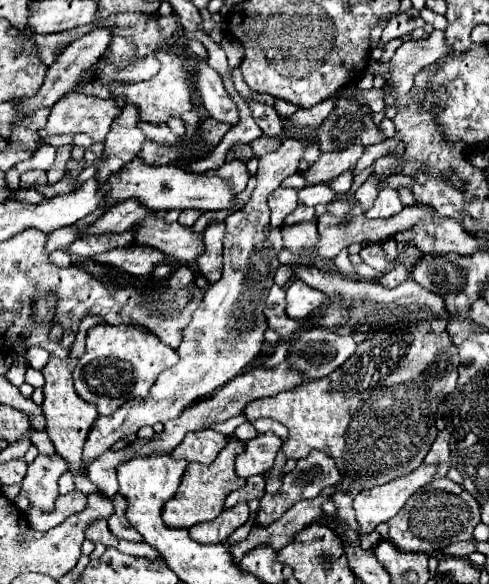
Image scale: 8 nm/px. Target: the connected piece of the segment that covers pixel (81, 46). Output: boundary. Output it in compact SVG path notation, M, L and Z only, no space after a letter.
M96 28L94 32L84 34L78 40L74 40L70 46L66 46L62 50L62 54L54 60L54 64L48 68L46 82L42 84L40 92L36 96L32 96L32 98L22 100L22 108L24 110L28 110L28 108L36 110L40 106L52 106L62 94L66 94L66 92L72 90L72 84L76 84L76 80L80 80L80 76L84 74L84 68L90 68L92 64L96 64L96 60L106 52L110 40L112 40L112 28Z

